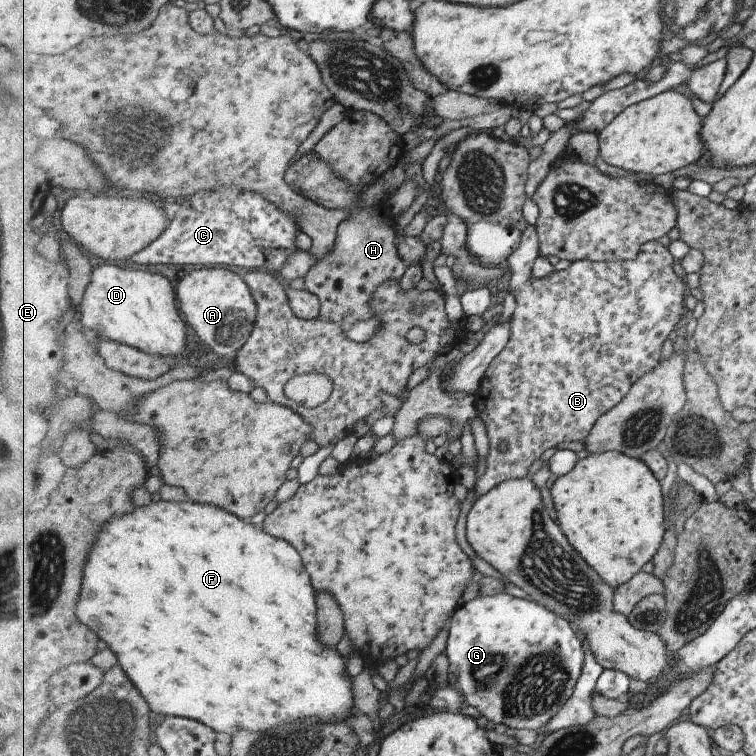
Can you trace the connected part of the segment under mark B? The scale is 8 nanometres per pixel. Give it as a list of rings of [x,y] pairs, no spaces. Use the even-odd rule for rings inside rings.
[[[529,225],[524,232],[524,239],[521,246],[508,259],[511,269],[511,278],[508,292],[511,292],[516,300],[516,308],[510,318],[511,340],[505,346],[505,350],[491,362],[487,369],[486,376],[481,383],[479,392],[475,395],[477,402],[475,406],[480,412],[479,417],[486,427],[489,436],[489,448],[486,462],[486,471],[476,482],[477,496],[487,494],[492,488],[506,480],[517,480],[529,476],[531,466],[543,458],[543,454],[559,444],[567,442],[583,441],[587,439],[595,423],[606,412],[621,404],[621,400],[631,392],[633,384],[643,378],[645,374],[651,374],[661,360],[663,344],[669,338],[673,338],[674,328],[679,325],[679,320],[686,312],[684,304],[689,286],[685,280],[679,278],[679,274],[673,270],[672,263],[675,261],[671,252],[667,249],[666,241],[651,241],[644,245],[635,260],[619,260],[619,262],[599,262],[592,260],[576,260],[569,267],[562,271],[554,271],[547,278],[533,278],[533,264],[540,255],[540,238],[536,225]],[[501,444],[507,444],[507,450],[501,450]]]

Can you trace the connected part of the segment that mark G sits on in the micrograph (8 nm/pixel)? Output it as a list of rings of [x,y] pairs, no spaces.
[[[499,593],[478,595],[458,607],[450,620],[444,652],[449,661],[450,680],[465,694],[467,706],[474,707],[489,723],[505,724],[516,730],[527,728],[542,735],[551,718],[559,714],[576,690],[585,666],[584,643],[579,632],[563,616],[533,600]]]

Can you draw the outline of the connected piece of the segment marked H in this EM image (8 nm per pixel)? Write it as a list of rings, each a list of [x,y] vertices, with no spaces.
[[[378,204],[367,210],[350,209],[350,216],[339,228],[333,252],[323,262],[314,264],[305,278],[305,288],[319,298],[321,317],[341,324],[345,330],[357,322],[375,317],[371,308],[373,294],[387,280],[402,282],[406,266],[395,246],[395,230],[385,224]]]

